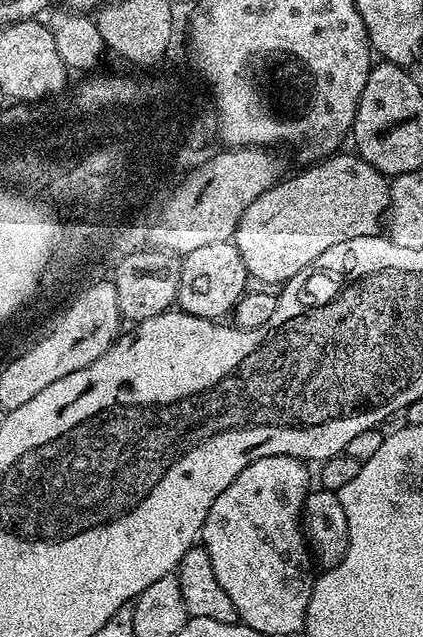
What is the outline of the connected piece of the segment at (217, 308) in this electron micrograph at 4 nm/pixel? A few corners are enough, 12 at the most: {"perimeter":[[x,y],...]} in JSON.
{"perimeter":[[232,241],[181,259],[176,306],[224,320],[249,271]]}

